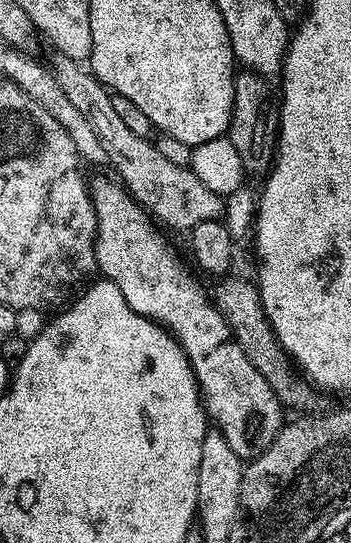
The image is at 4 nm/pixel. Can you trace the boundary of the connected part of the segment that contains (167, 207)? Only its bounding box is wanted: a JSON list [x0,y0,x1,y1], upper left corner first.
[51,53,225,232]

